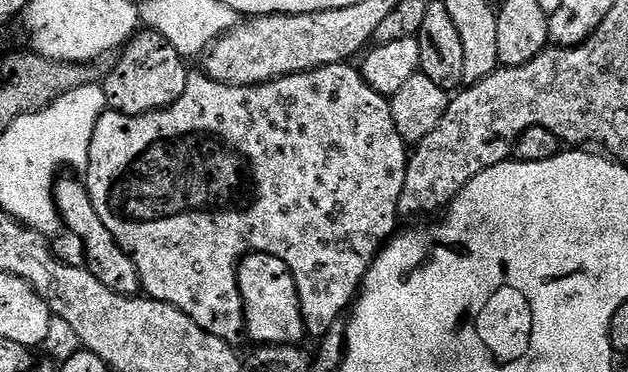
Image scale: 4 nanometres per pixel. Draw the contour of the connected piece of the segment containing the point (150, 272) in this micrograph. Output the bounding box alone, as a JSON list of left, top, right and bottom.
[85,62,409,345]

